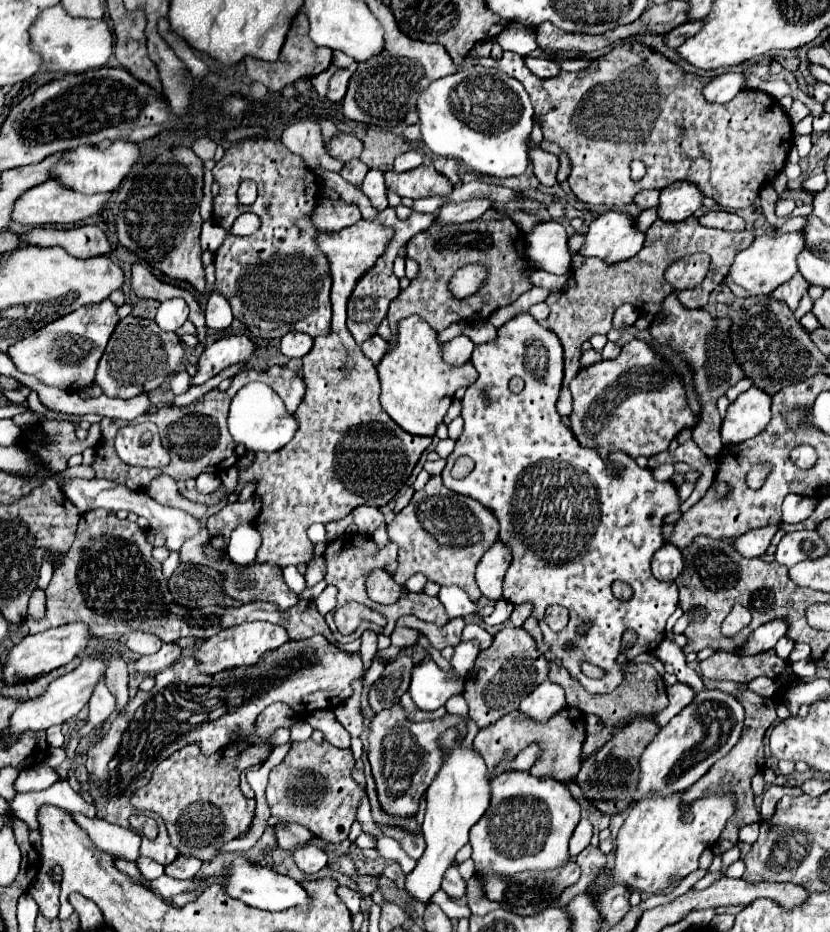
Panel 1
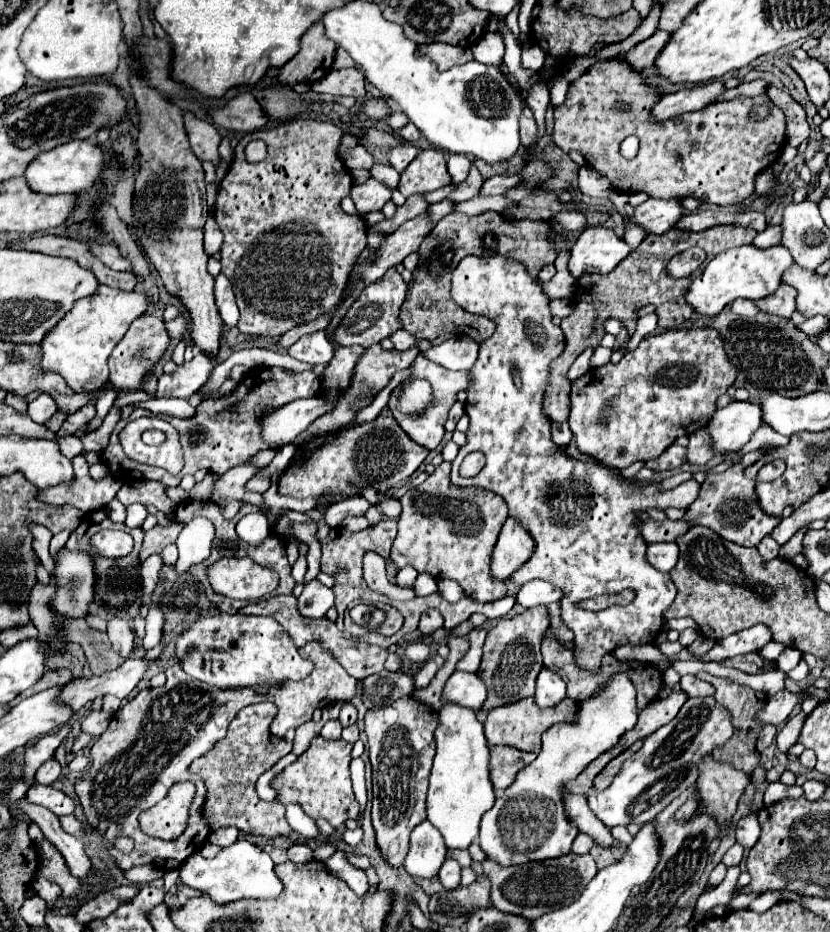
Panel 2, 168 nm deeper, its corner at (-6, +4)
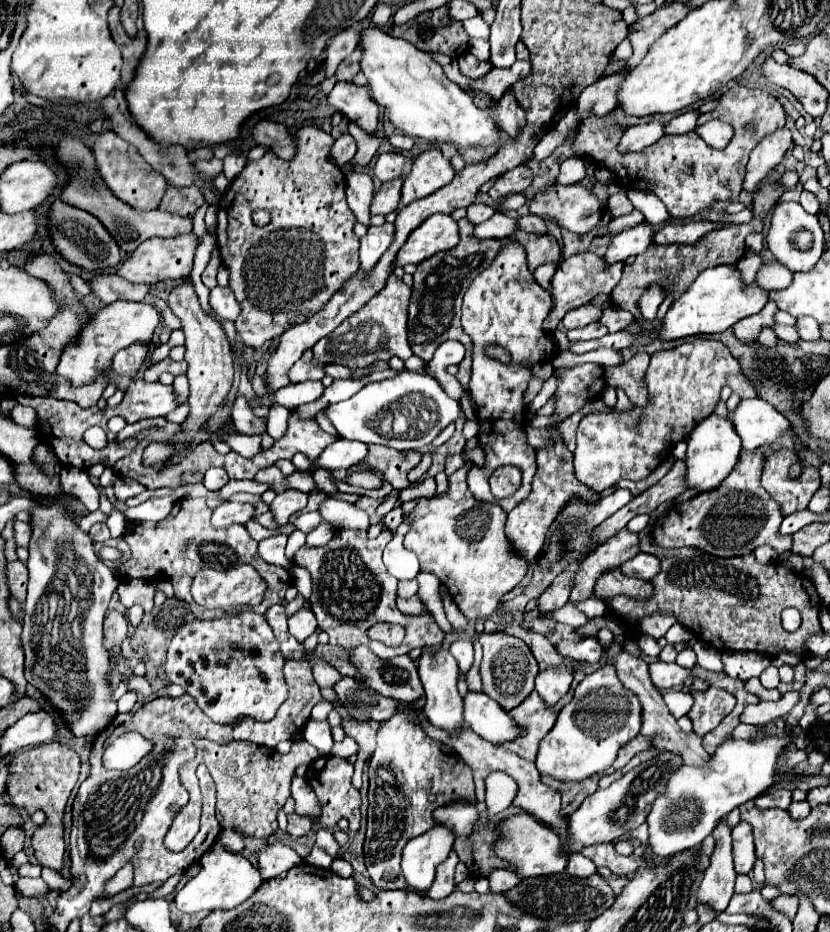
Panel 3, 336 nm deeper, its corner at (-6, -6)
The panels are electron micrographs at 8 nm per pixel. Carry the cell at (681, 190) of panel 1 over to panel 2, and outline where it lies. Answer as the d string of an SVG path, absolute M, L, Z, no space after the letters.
M649 198L641 206L635 208L635 214L631 216L631 222L635 226L641 226L645 234L663 234L671 230L671 226L683 216L683 206L679 200L659 200Z

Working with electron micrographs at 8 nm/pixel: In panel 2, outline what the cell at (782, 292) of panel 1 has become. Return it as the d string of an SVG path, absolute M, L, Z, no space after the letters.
M781 284L775 294L757 302L757 308L775 316L789 318L795 312L795 290L787 284Z

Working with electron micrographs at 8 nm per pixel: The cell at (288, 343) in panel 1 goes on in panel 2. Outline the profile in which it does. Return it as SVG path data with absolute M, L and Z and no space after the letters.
M313 332L299 338L289 350L289 356L307 364L327 364L333 358L333 346L329 344L325 332Z

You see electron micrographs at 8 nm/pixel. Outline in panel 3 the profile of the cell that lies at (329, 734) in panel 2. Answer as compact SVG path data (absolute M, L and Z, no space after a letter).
M307 722L307 728L303 730L303 738L315 746L321 754L329 754L333 748L333 736L331 736L331 726L329 722Z

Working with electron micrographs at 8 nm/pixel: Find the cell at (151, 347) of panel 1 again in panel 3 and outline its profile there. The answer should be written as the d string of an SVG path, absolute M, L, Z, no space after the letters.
M135 342L123 350L119 350L113 358L113 372L121 374L121 376L129 376L133 378L145 364L145 360L151 354L151 344L143 344L143 342Z

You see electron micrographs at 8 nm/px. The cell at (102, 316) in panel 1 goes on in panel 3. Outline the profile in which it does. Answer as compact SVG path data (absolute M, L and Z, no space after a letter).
M113 302L113 304L107 304L107 306L99 308L95 314L91 314L89 320L81 326L81 332L77 334L77 338L63 348L61 360L57 364L57 374L63 376L65 380L69 380L71 386L93 384L101 374L107 374L109 372L111 360L113 360L113 356L121 348L127 348L133 342L151 342L151 336L153 336L153 330L155 330L157 324L159 324L157 308L151 306L151 304L147 304L147 302Z

